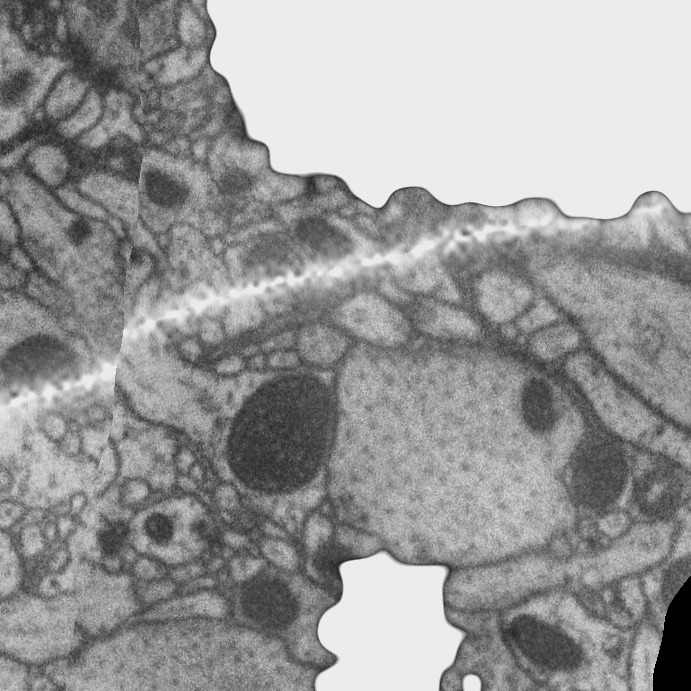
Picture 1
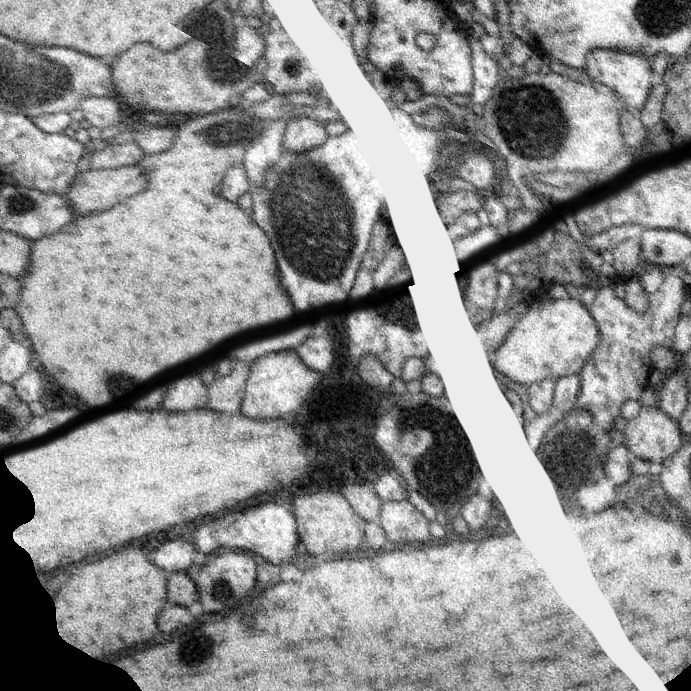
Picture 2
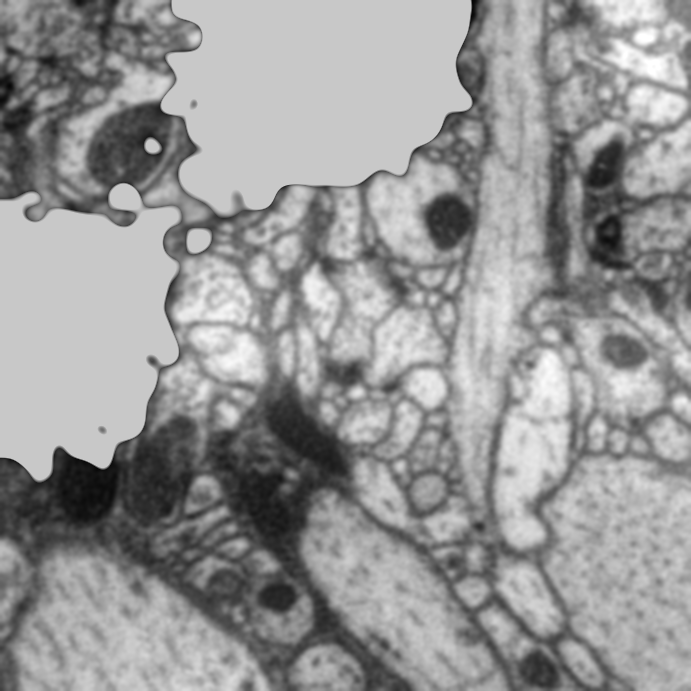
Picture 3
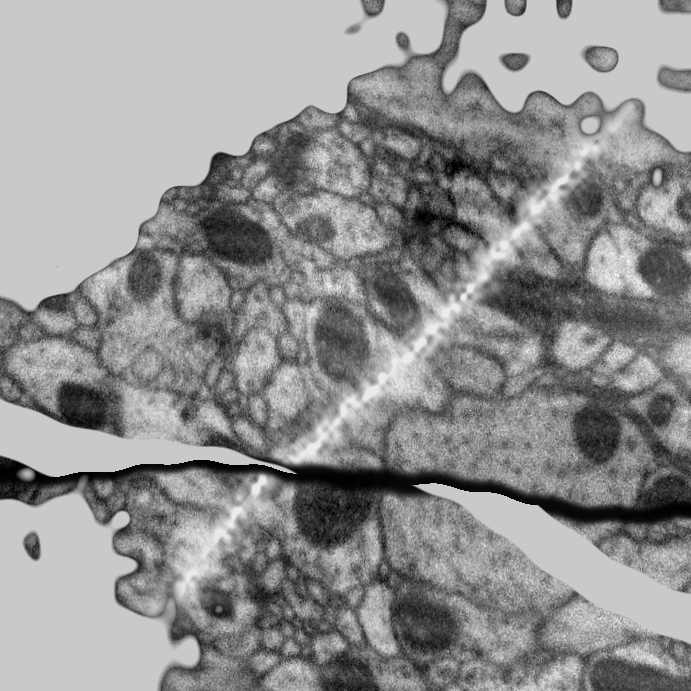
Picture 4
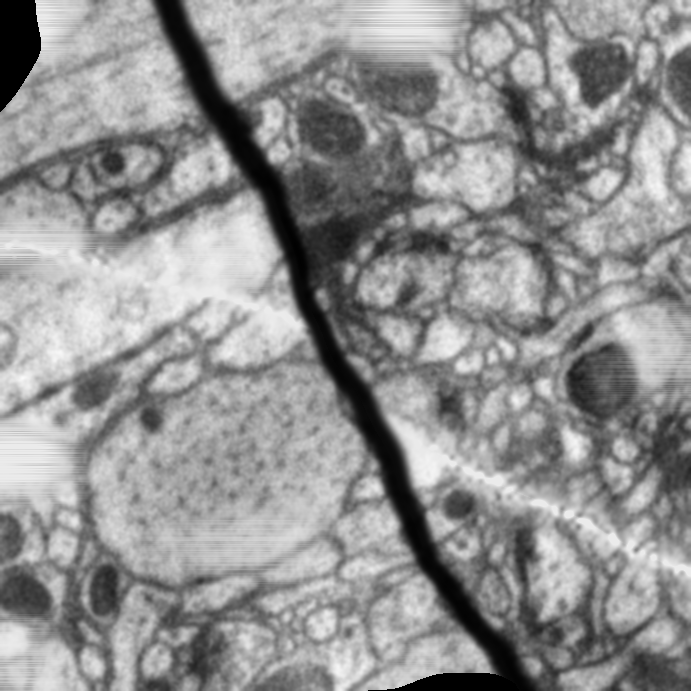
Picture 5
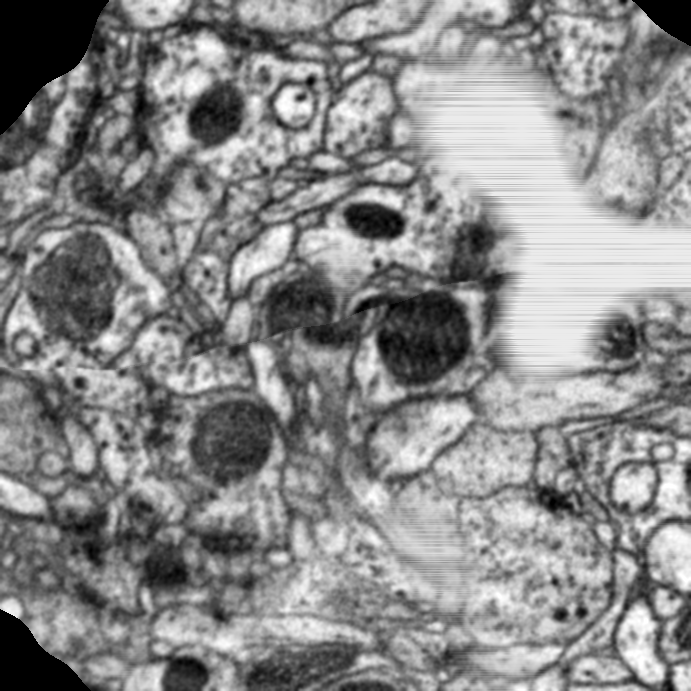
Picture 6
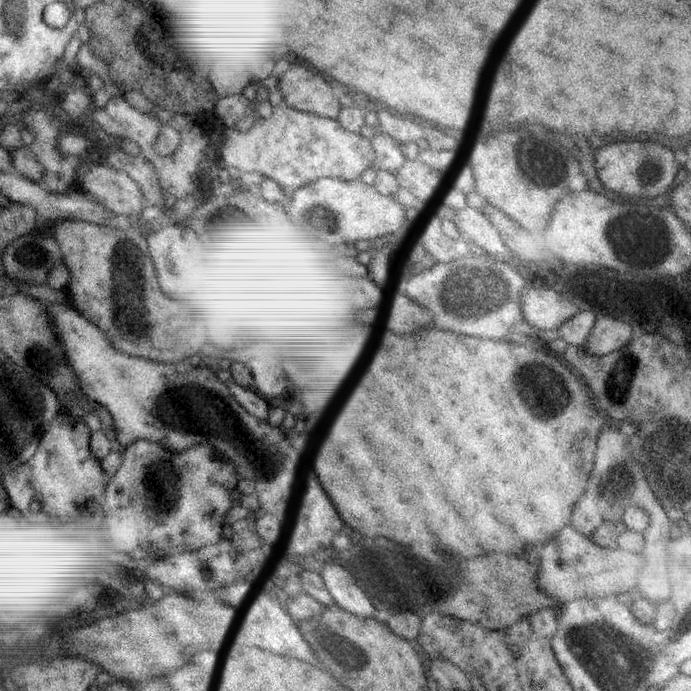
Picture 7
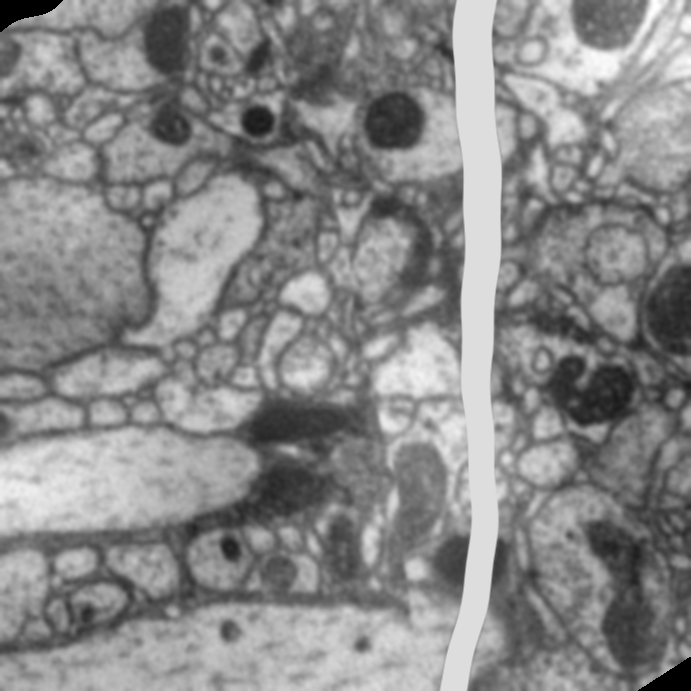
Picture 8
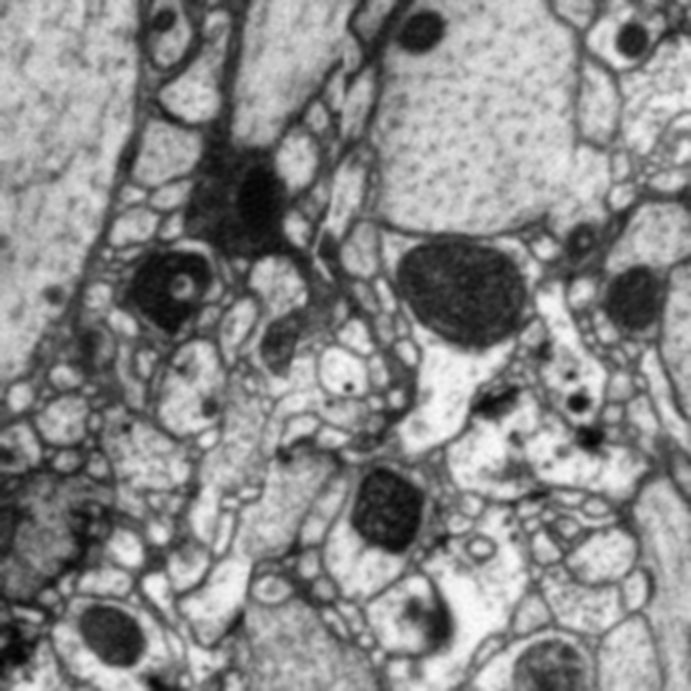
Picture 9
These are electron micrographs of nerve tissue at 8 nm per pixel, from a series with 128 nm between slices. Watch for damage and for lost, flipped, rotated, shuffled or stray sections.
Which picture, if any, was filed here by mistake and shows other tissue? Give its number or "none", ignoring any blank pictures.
6

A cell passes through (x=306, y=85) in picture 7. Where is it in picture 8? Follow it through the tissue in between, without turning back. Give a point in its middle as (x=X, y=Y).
(x=551, y=464)

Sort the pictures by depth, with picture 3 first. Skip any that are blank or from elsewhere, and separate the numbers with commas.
3, 8, 5, 2, 9, 1, 4, 7

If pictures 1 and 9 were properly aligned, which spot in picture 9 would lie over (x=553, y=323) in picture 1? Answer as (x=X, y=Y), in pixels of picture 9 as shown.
(x=318, y=78)

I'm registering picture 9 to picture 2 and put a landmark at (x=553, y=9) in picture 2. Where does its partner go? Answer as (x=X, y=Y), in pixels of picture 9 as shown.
(x=469, y=582)

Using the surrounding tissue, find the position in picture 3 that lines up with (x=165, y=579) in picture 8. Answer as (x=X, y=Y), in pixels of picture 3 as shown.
(x=311, y=668)

